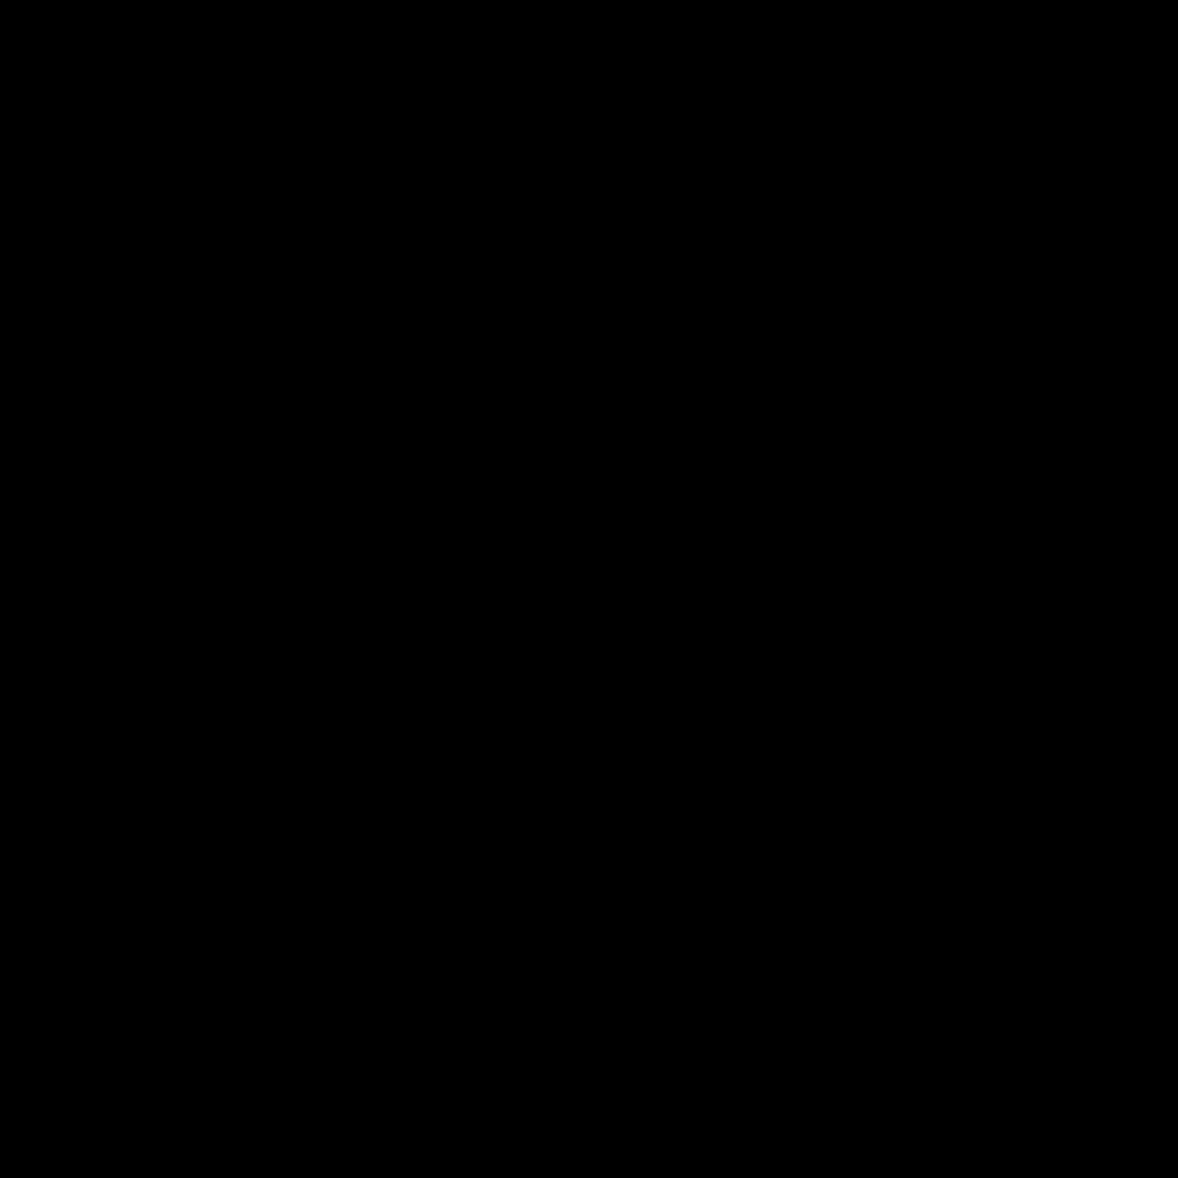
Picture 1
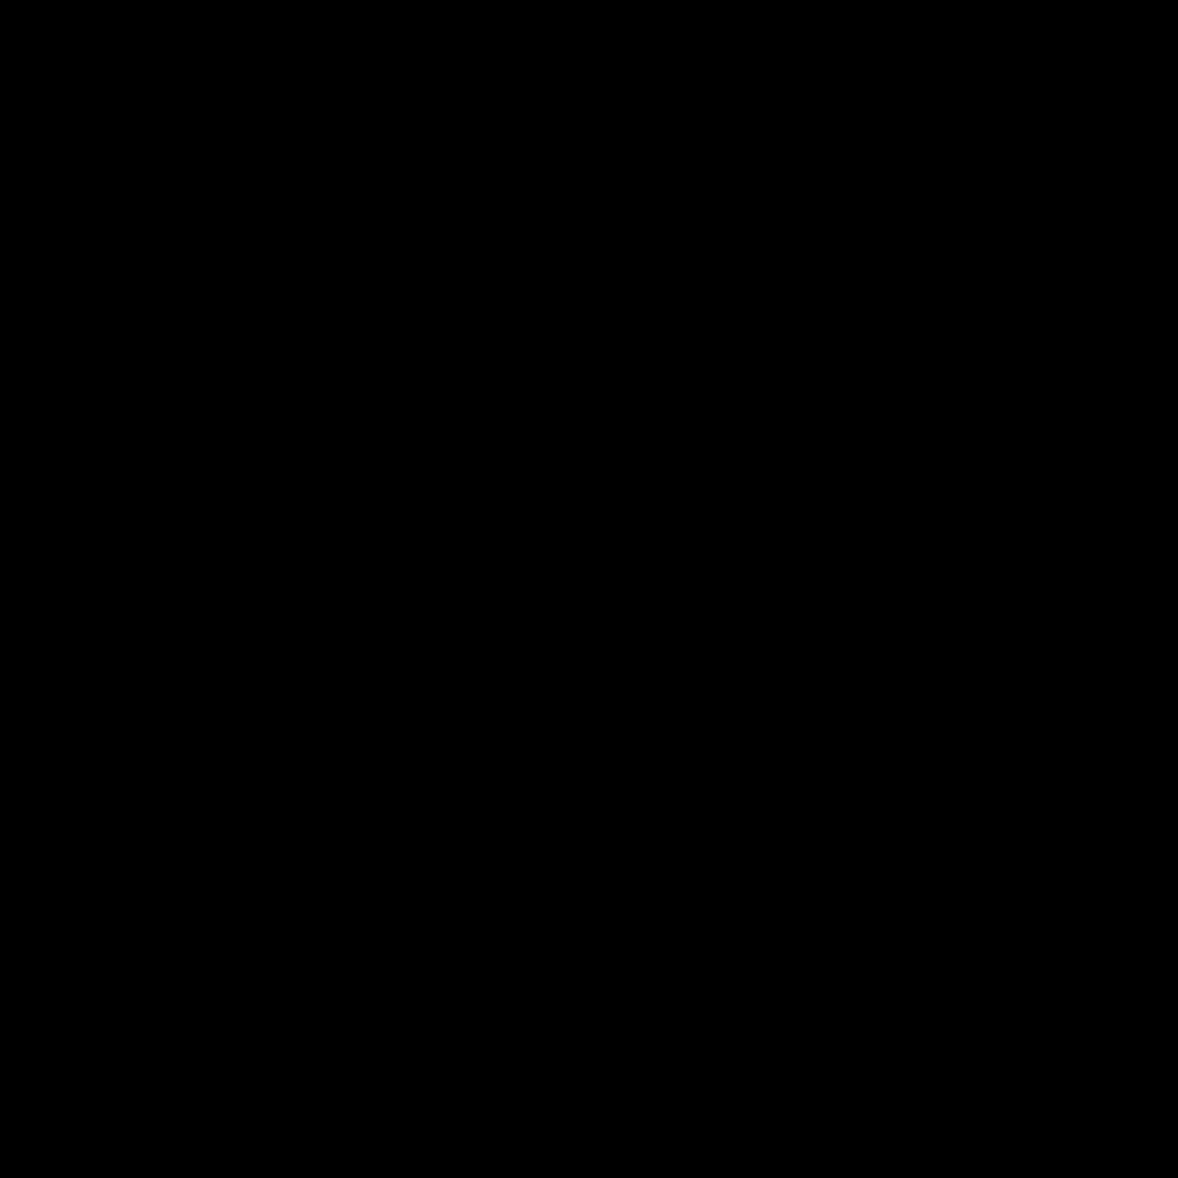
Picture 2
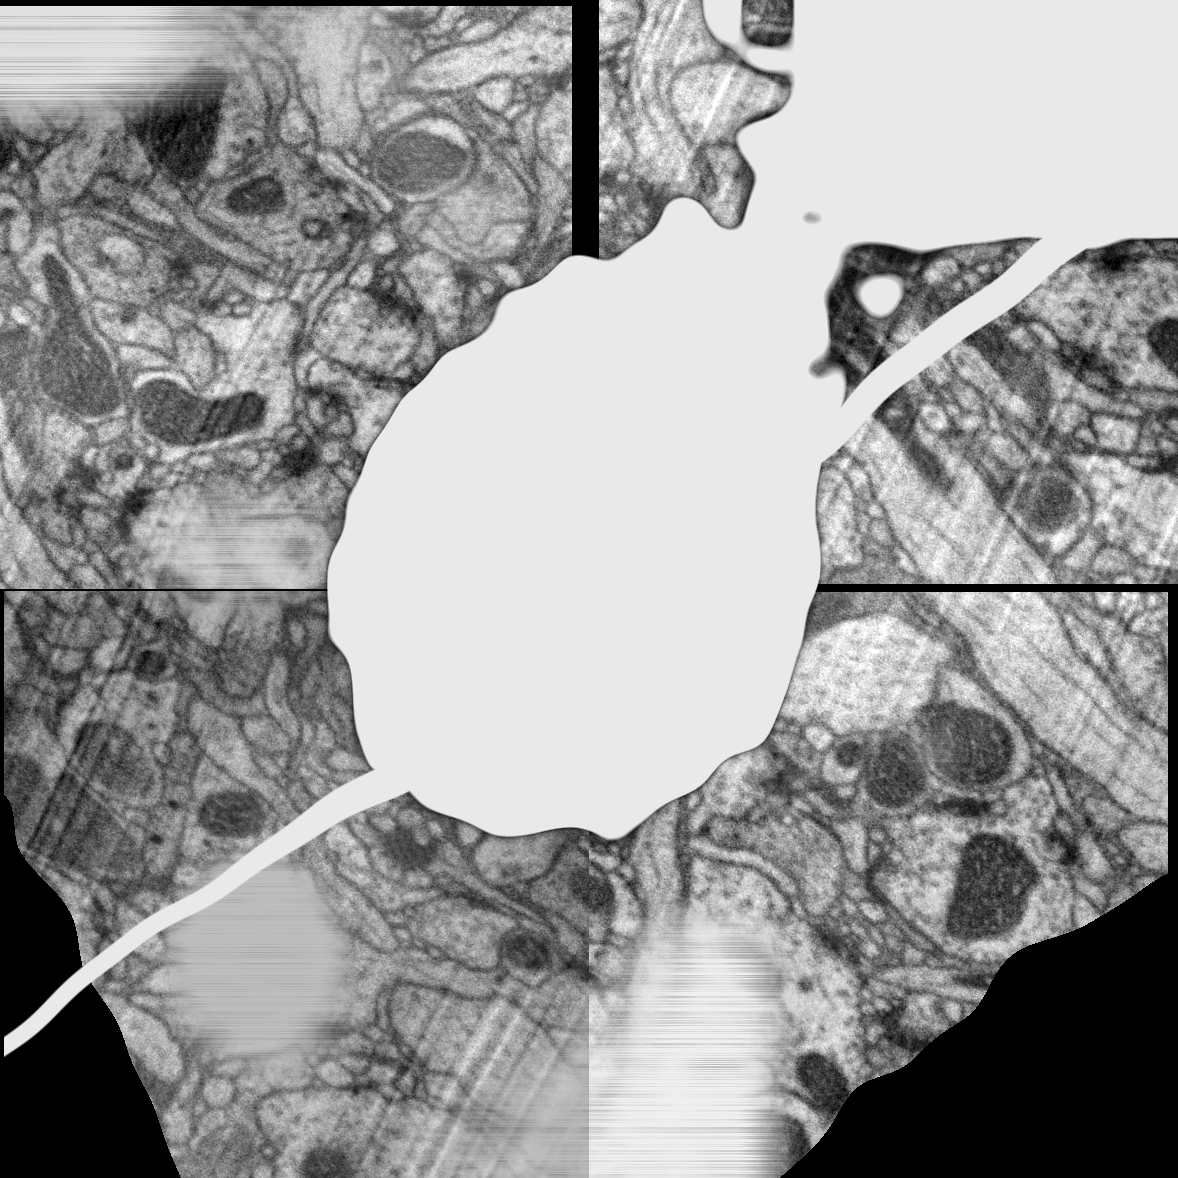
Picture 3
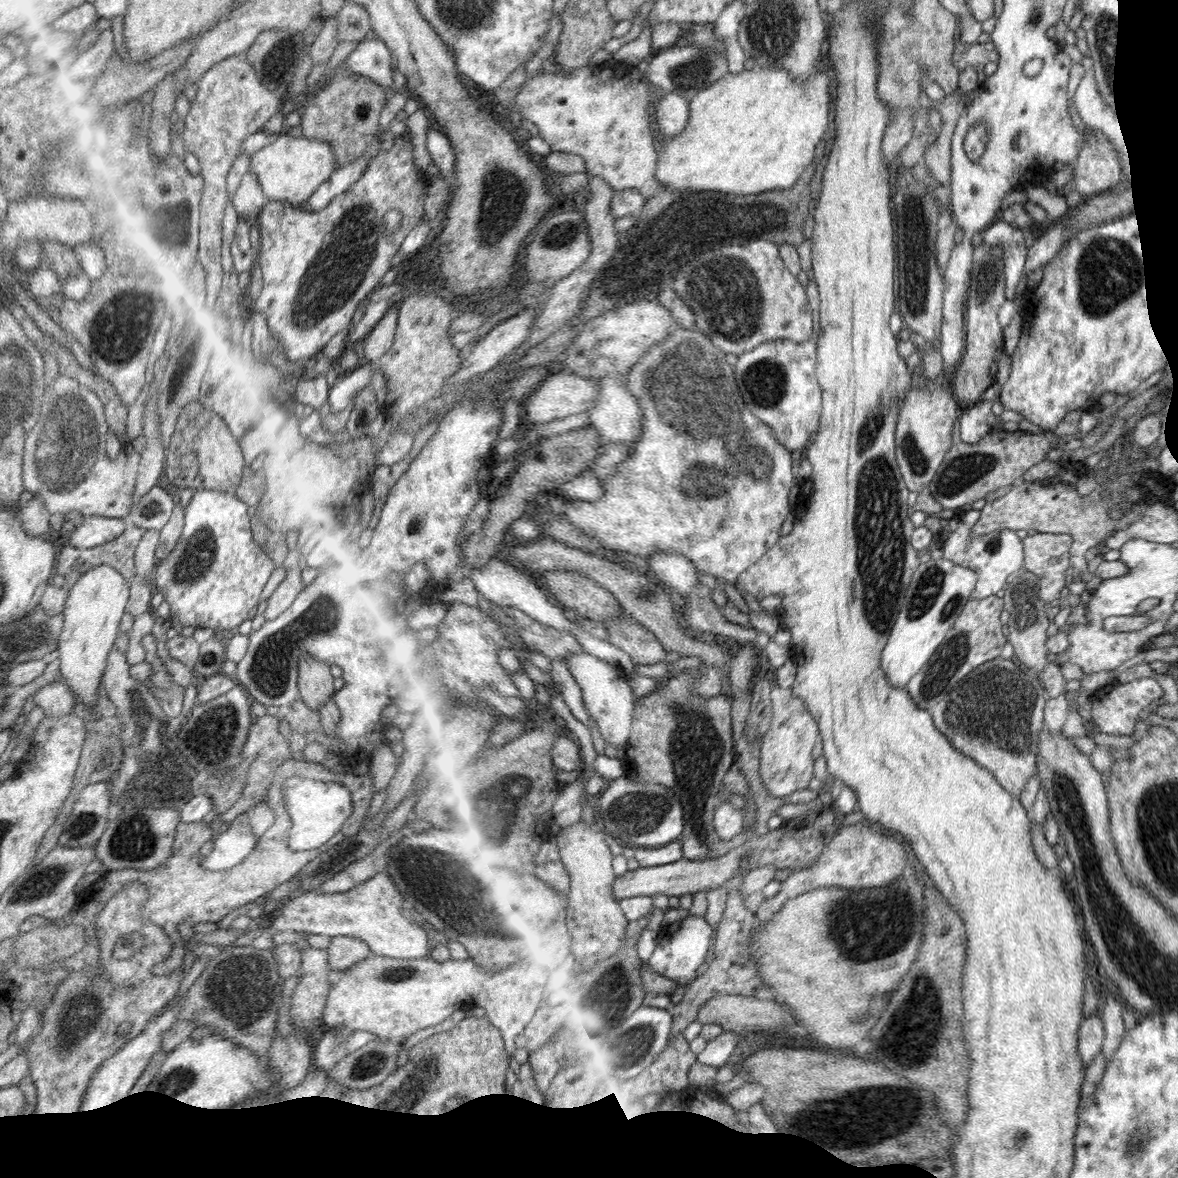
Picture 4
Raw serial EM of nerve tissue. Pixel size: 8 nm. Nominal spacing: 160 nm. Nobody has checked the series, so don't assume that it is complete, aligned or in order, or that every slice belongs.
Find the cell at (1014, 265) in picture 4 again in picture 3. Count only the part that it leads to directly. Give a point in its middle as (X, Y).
(1115, 435)

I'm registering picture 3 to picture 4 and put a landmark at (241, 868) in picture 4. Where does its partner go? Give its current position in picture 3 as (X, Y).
(34, 242)

